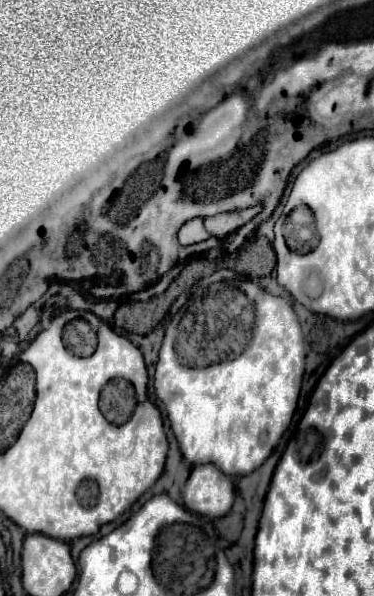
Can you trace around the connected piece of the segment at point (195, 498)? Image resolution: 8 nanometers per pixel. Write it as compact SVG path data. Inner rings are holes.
M214 464L194 466L182 498L188 510L208 518L222 518L232 508L234 484Z

